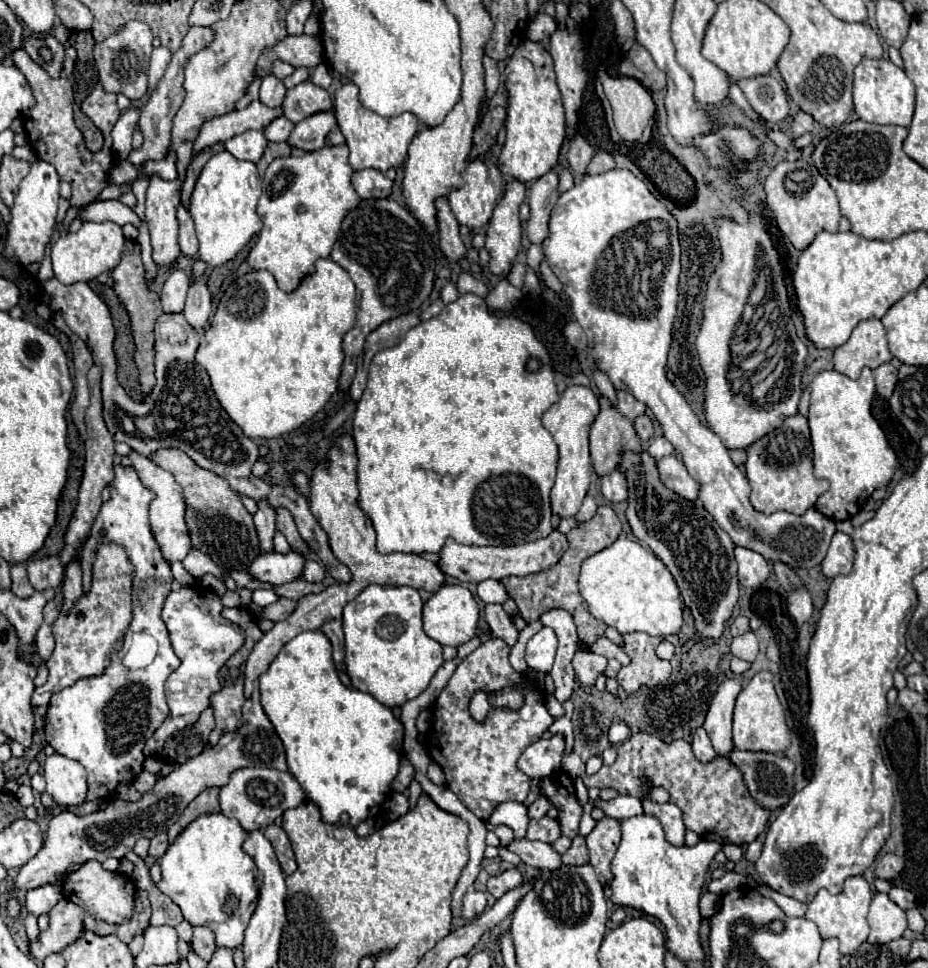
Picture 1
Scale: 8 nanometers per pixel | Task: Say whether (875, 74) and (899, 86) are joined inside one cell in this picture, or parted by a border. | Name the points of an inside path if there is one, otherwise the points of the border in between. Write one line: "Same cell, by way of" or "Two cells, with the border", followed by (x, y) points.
Same cell, by way of (881, 81)

